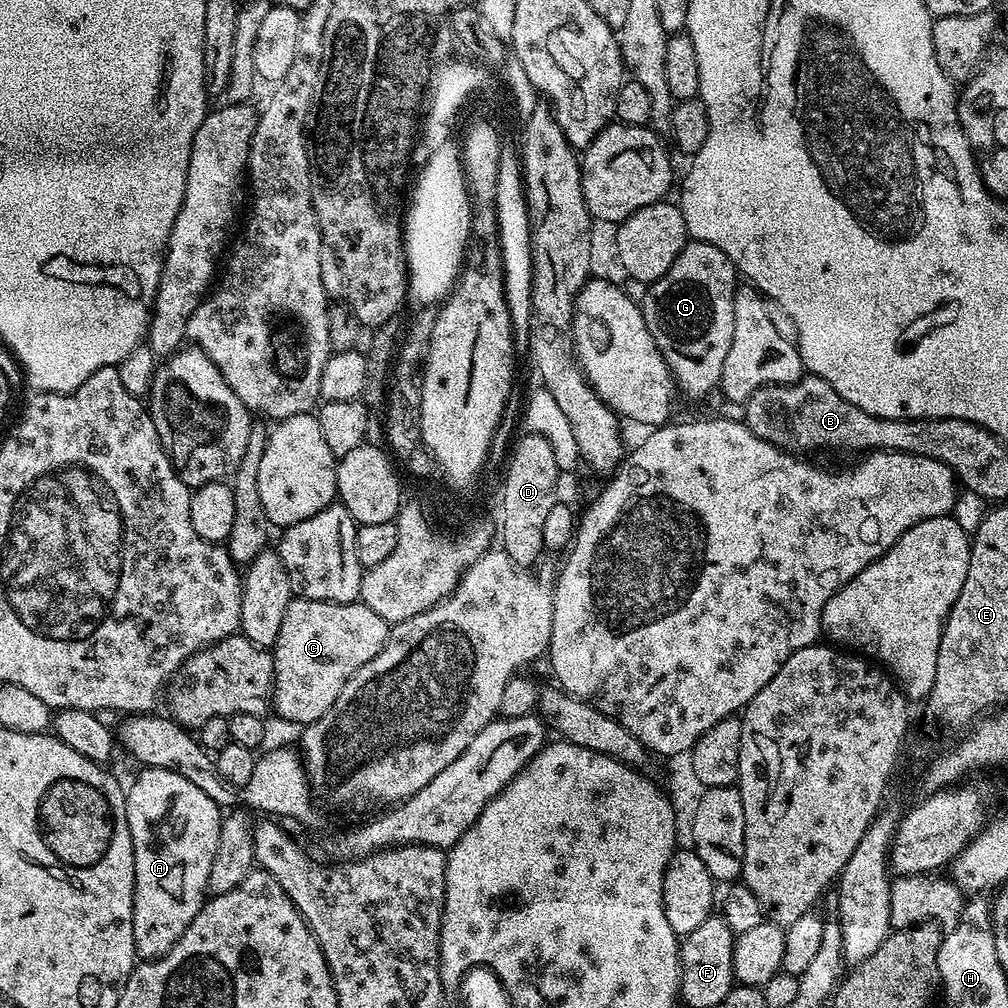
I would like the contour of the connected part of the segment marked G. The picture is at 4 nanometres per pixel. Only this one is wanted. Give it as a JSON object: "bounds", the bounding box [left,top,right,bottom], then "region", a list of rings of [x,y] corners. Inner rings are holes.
{"bounds":[639,239,738,396],"region":[[[689,239],[678,254],[674,266],[662,274],[662,278],[652,281],[643,289],[644,301],[639,301],[640,313],[644,315],[644,330],[650,334],[653,344],[658,346],[660,357],[668,363],[677,389],[688,396],[704,396],[720,382],[722,362],[730,351],[730,338],[734,338],[734,294],[738,283],[736,268],[718,250],[701,240]]]}

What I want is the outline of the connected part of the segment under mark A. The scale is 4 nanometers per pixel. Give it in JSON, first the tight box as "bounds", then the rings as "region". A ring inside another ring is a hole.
{"bounds":[124,767,222,961],"region":[[[141,767],[141,771],[136,776],[136,781],[132,785],[127,785],[124,801],[126,802],[126,822],[130,826],[130,838],[134,846],[134,906],[132,907],[132,921],[134,922],[134,946],[136,947],[137,957],[141,961],[158,960],[172,949],[182,938],[182,934],[194,922],[194,918],[200,913],[200,907],[206,903],[206,895],[209,891],[208,879],[212,863],[216,857],[216,851],[220,843],[218,834],[220,833],[220,822],[222,819],[222,809],[211,801],[202,790],[194,786],[190,779],[182,777],[174,769]]]}

